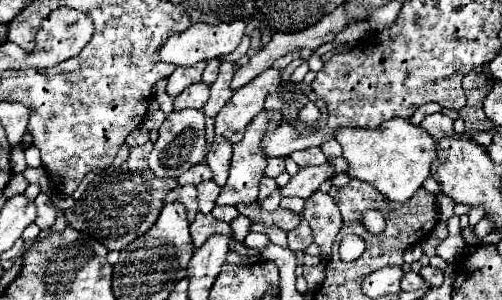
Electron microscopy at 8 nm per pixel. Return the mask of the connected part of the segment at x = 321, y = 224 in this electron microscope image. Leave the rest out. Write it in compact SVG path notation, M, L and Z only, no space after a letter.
M316 192L306 200L302 214L310 222L312 240L320 246L322 260L328 260L332 252L332 242L342 228L342 216L334 198L324 192Z

